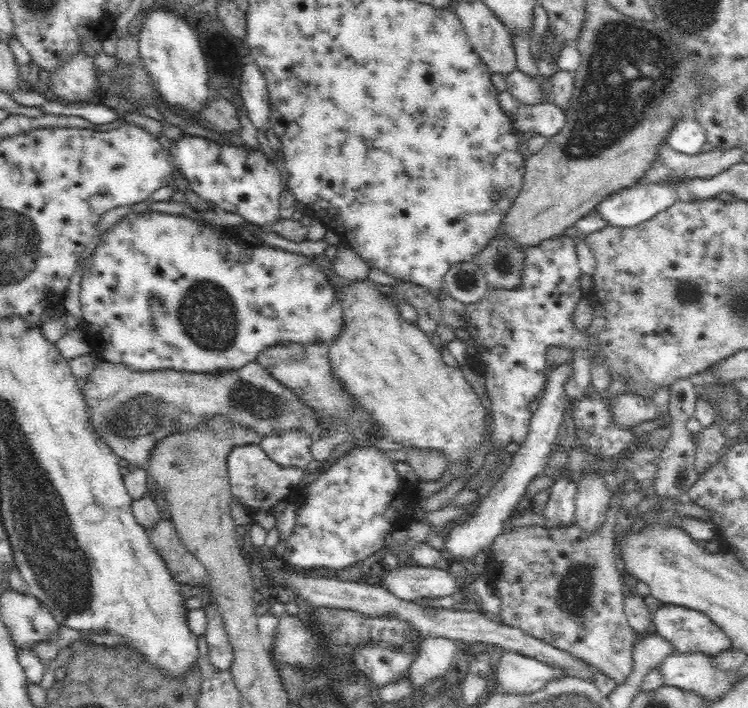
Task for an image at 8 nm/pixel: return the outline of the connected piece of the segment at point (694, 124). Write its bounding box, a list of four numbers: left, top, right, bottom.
[667,109,707,156]

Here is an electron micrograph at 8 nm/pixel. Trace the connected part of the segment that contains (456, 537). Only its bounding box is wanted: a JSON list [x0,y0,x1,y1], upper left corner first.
[446,358,574,560]

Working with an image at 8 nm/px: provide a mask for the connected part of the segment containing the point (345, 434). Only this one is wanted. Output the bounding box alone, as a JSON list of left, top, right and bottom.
[256,340,389,460]

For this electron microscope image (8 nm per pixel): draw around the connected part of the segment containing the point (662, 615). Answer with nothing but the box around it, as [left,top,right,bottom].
[653,604,732,658]

